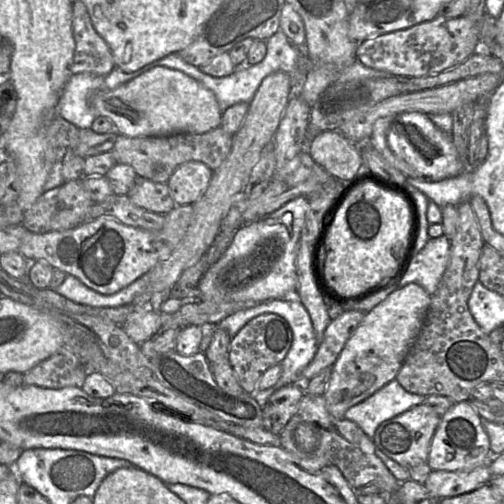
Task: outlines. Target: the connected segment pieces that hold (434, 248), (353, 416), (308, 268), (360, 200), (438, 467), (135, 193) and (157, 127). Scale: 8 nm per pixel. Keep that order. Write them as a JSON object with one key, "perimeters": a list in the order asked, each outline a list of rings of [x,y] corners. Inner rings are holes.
{"perimeters":[[[[446,235],[430,238],[424,248],[413,255],[406,274],[399,280],[395,290],[415,283],[432,296],[448,266],[450,246],[451,241]]],[[[395,379],[369,398],[350,407],[344,417],[356,423],[369,438],[373,439],[381,423],[424,403],[425,399],[423,395],[406,391]]],[[[300,238],[295,259],[297,293],[298,299],[311,318],[315,335],[320,343],[331,319],[324,303],[326,296],[318,284],[311,265],[311,250],[312,245],[303,242]]],[[[367,181],[356,186],[338,210],[326,237],[324,275],[343,295],[356,294],[392,276],[409,240],[410,211],[397,192]]],[[[469,400],[454,403],[441,417],[433,435],[428,454],[428,465],[433,471],[469,471],[491,459],[489,437]]],[[[139,176],[128,196],[136,206],[161,215],[170,213],[176,206],[167,183],[153,182]]],[[[154,67],[153,69],[141,74],[140,76],[118,86],[114,90],[102,89],[94,93],[90,98],[90,105],[92,109],[95,111],[97,116],[105,116],[109,118],[115,125],[115,132],[119,135],[127,136],[127,137],[154,137],[154,136],[171,136],[173,134],[178,133],[206,133],[209,132],[221,125],[222,120],[222,110],[218,104],[218,101],[214,95],[214,93],[205,87],[202,83],[195,80],[194,78],[188,76],[182,71],[170,69],[167,67]]]]}

